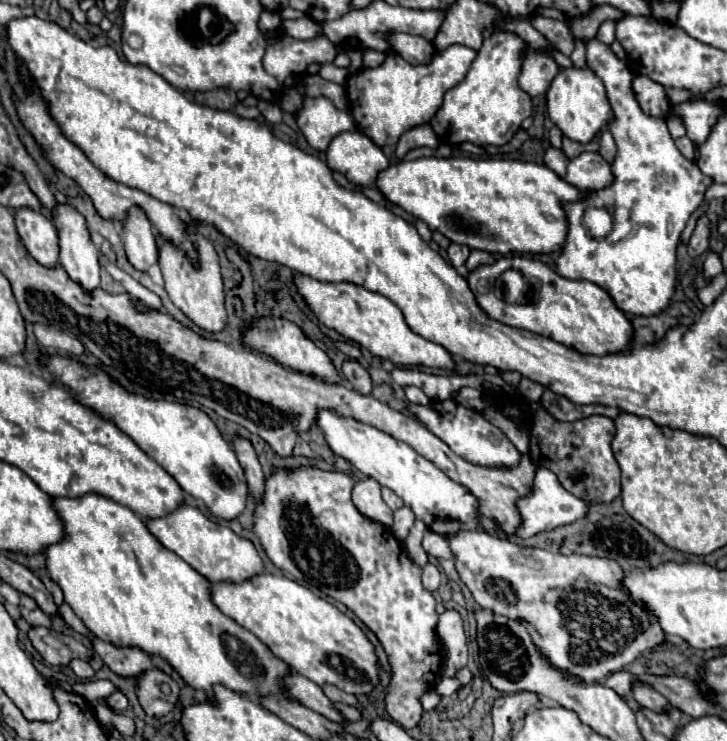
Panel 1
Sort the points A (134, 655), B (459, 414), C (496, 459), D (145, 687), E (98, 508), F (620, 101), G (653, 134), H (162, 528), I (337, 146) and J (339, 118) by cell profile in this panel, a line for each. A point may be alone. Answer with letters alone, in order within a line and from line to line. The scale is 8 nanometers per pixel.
A
B C
D
E
F G
H
I
J

